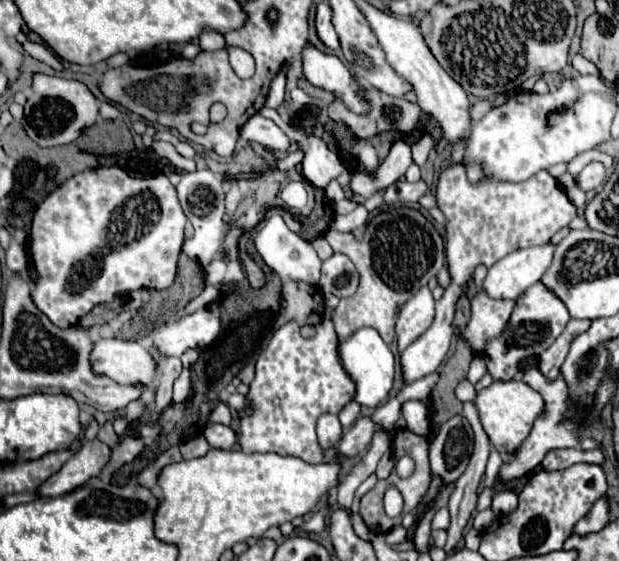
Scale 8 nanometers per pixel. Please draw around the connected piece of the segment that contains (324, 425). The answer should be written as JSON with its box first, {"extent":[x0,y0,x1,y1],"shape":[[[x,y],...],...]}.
{"extent":[317,414,343,450],"shape":[[[323,414],[317,420],[317,426],[319,426],[319,444],[321,444],[323,450],[333,448],[335,442],[341,440],[343,428],[341,428],[341,422],[335,414]]]}

